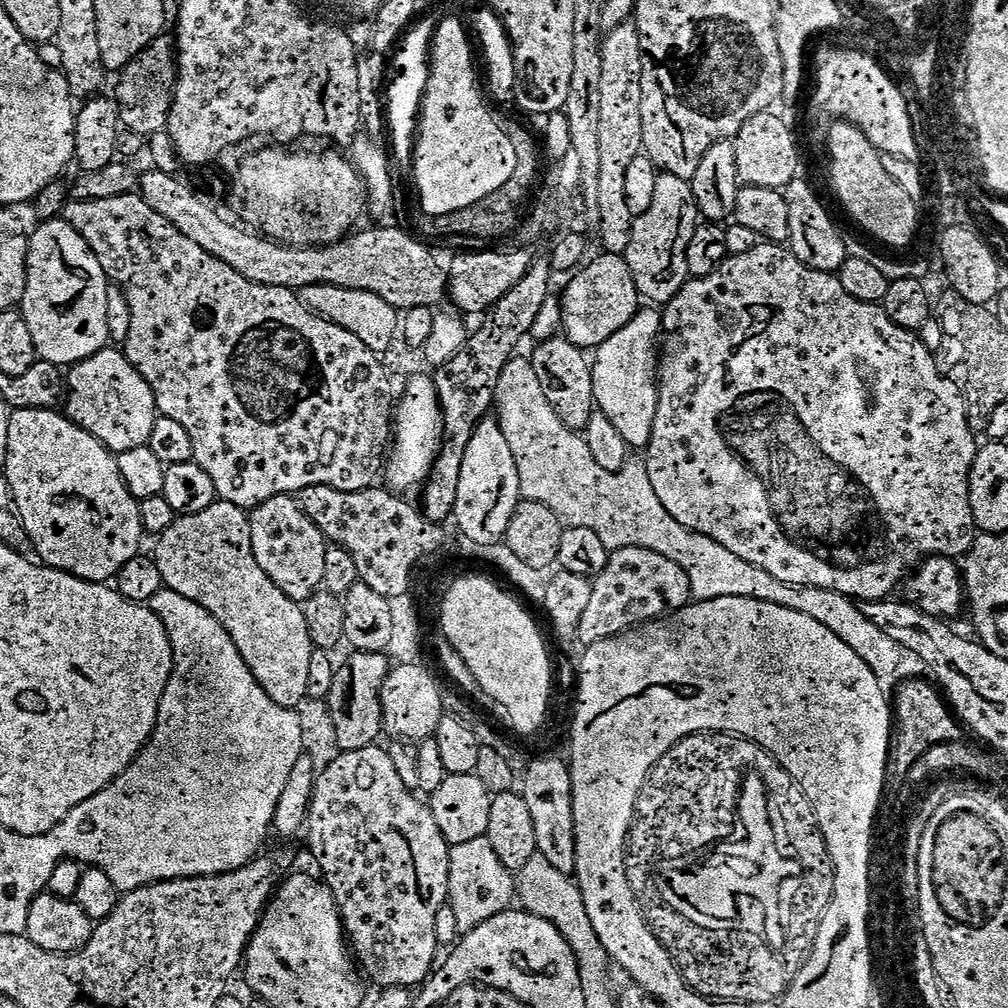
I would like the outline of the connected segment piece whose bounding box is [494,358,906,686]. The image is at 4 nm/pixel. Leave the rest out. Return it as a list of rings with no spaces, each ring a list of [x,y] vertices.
[[[509,360],[496,387],[494,401],[495,407],[501,408],[498,419],[517,460],[524,500],[550,506],[565,525],[594,530],[609,550],[649,548],[670,558],[670,562],[678,562],[690,578],[696,600],[750,598],[798,610],[814,618],[814,622],[822,622],[822,626],[838,634],[838,638],[842,638],[842,642],[846,642],[846,646],[870,666],[881,684],[891,685],[891,680],[900,672],[900,663],[906,659],[906,653],[894,638],[878,630],[878,626],[862,614],[857,601],[834,590],[799,588],[796,584],[778,582],[774,574],[766,574],[766,570],[746,562],[746,558],[730,554],[726,546],[674,522],[658,494],[654,494],[654,486],[647,474],[631,470],[611,472],[598,464],[591,443],[560,420],[546,391],[545,381],[537,372],[524,360]]]

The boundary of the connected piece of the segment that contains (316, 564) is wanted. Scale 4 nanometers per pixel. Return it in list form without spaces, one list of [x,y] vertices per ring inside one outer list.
[[[295,495],[275,496],[251,509],[252,549],[258,566],[290,599],[308,602],[321,591],[326,574],[329,541],[300,506]]]

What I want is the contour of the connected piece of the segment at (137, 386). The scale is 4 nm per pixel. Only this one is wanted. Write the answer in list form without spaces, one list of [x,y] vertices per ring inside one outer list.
[[[109,346],[88,360],[71,365],[66,376],[70,391],[66,396],[66,415],[80,427],[98,437],[113,453],[121,454],[147,445],[158,419],[156,395],[140,371],[123,351]]]

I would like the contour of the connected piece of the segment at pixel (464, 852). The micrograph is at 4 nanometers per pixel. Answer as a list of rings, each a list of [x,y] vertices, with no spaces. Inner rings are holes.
[[[488,839],[462,842],[451,849],[452,869],[448,883],[450,908],[460,915],[465,929],[477,928],[482,922],[494,918],[499,912],[509,911],[513,907],[518,884],[513,873],[498,858]]]

